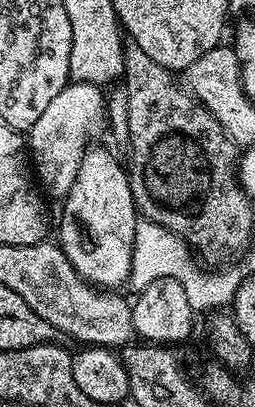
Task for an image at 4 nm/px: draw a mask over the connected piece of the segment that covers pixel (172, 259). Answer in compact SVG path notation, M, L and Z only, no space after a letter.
M140 219L137 223L137 231L132 251L132 269L129 280L129 288L132 294L138 295L149 283L153 283L162 277L173 279L185 287L185 296L189 299L189 307L194 309L196 314L203 315L216 307L227 307L235 300L235 292L239 286L239 281L231 267L215 267L212 273L203 273L203 269L198 265L196 254L190 245L173 231L161 227L157 223Z

